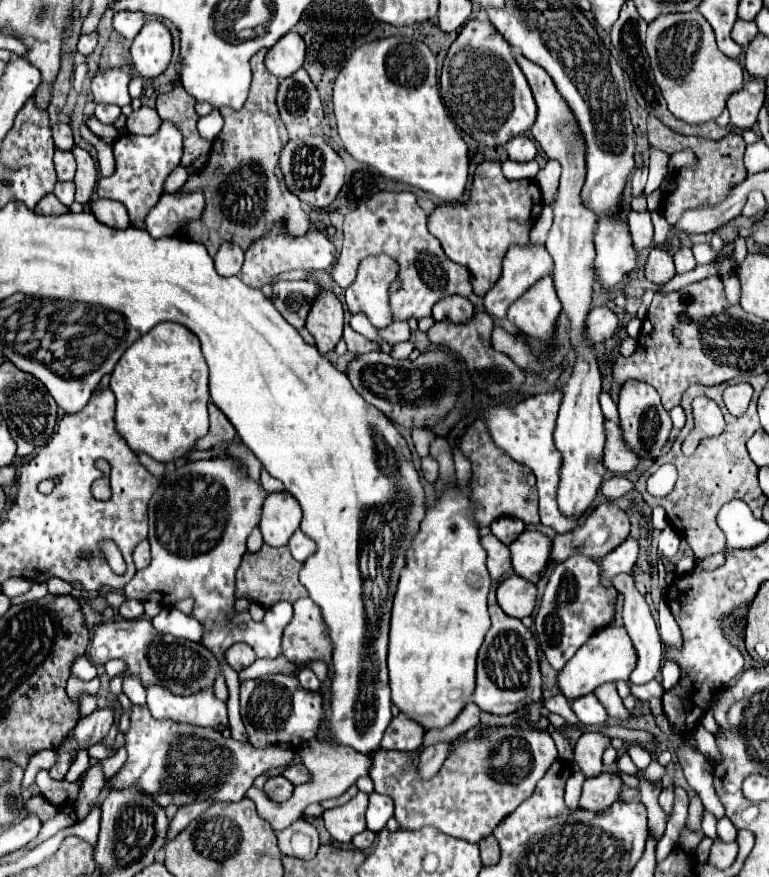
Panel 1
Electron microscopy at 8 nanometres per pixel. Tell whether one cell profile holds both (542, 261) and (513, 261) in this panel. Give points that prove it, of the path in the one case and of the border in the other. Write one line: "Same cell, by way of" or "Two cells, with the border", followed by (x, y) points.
Same cell, by way of (528, 258)

